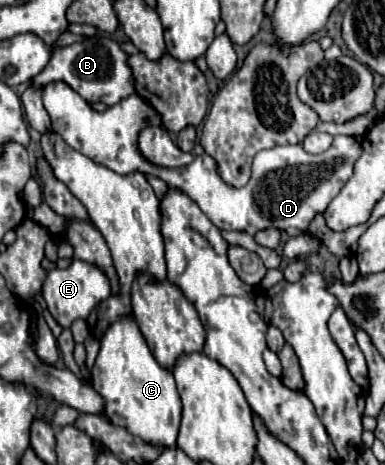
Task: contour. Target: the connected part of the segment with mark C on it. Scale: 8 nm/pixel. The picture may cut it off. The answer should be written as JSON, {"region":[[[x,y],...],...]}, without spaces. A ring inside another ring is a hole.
{"region":[[[130,313],[108,325],[100,339],[100,353],[92,367],[92,387],[102,395],[112,425],[126,427],[146,443],[174,447],[180,427],[182,403],[172,373],[162,367],[146,345]]]}

